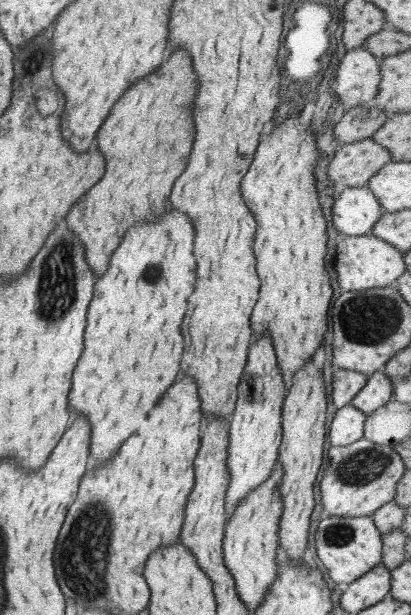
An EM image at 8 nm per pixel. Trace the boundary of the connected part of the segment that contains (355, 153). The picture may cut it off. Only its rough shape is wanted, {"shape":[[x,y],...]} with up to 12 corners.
{"shape":[[374,140],[342,144],[327,173],[366,185],[391,154]]}

